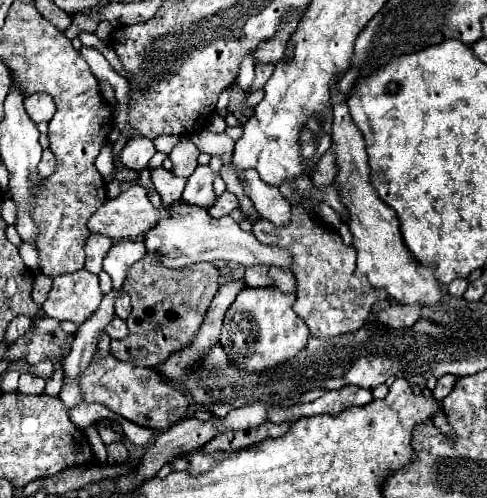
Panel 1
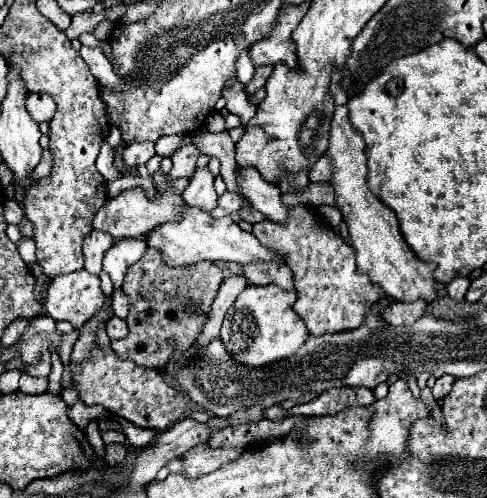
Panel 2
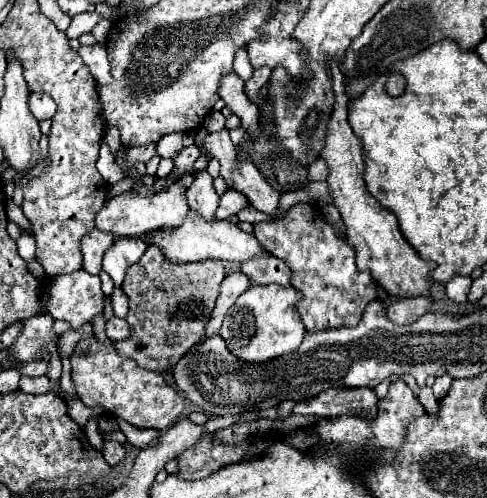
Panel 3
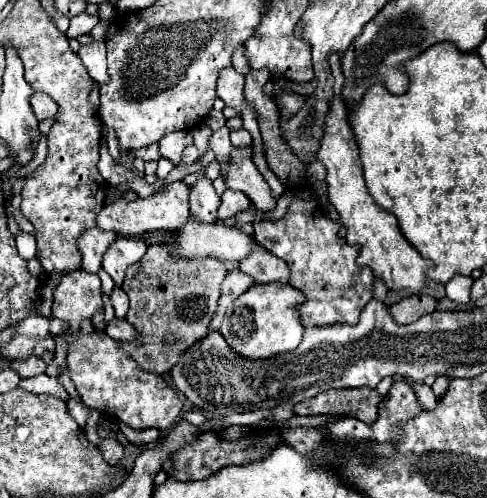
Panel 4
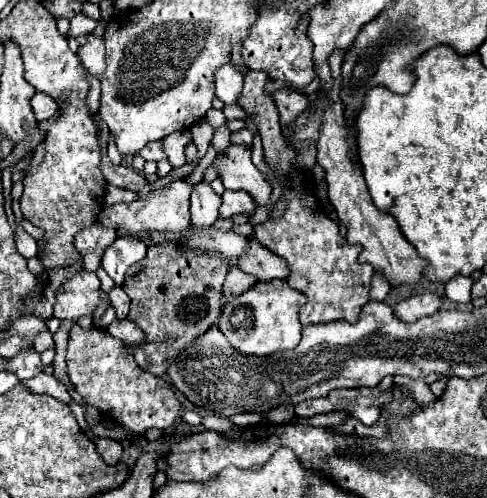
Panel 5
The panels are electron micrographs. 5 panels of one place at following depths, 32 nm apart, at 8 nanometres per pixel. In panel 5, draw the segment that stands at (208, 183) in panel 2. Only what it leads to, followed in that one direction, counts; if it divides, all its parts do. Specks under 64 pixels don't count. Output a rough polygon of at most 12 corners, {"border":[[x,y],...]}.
{"border":[[206,182],[196,184],[190,202],[194,228],[218,220],[222,198]]}

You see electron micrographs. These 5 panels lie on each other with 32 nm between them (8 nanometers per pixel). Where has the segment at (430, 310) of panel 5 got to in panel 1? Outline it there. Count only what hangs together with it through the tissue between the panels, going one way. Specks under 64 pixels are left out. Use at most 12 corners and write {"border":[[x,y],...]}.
{"border":[[392,304],[374,318],[388,328],[412,326],[422,304]]}

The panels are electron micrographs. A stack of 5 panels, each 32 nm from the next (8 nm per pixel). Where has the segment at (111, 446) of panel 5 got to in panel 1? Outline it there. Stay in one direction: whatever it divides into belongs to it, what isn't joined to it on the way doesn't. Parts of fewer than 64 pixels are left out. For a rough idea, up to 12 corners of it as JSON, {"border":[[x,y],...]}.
{"border":[[124,444],[108,446],[108,464],[116,466],[128,458]]}

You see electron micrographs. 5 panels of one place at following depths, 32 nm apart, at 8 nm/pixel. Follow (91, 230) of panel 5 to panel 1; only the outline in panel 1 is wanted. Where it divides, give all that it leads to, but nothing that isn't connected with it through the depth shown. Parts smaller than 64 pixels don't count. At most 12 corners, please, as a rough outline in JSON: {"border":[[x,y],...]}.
{"border":[[90,234],[84,246],[86,270],[102,272],[102,260],[112,240]]}

